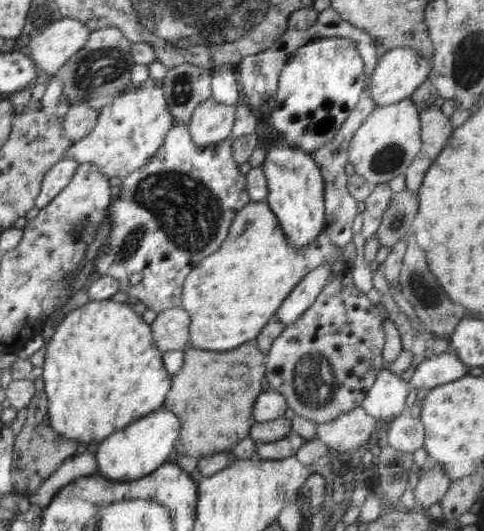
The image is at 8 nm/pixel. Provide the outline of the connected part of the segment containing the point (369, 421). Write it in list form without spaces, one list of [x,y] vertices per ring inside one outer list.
[[[361,406],[339,414],[333,421],[318,425],[315,437],[326,443],[331,452],[357,455],[374,434],[377,418],[371,417]]]

